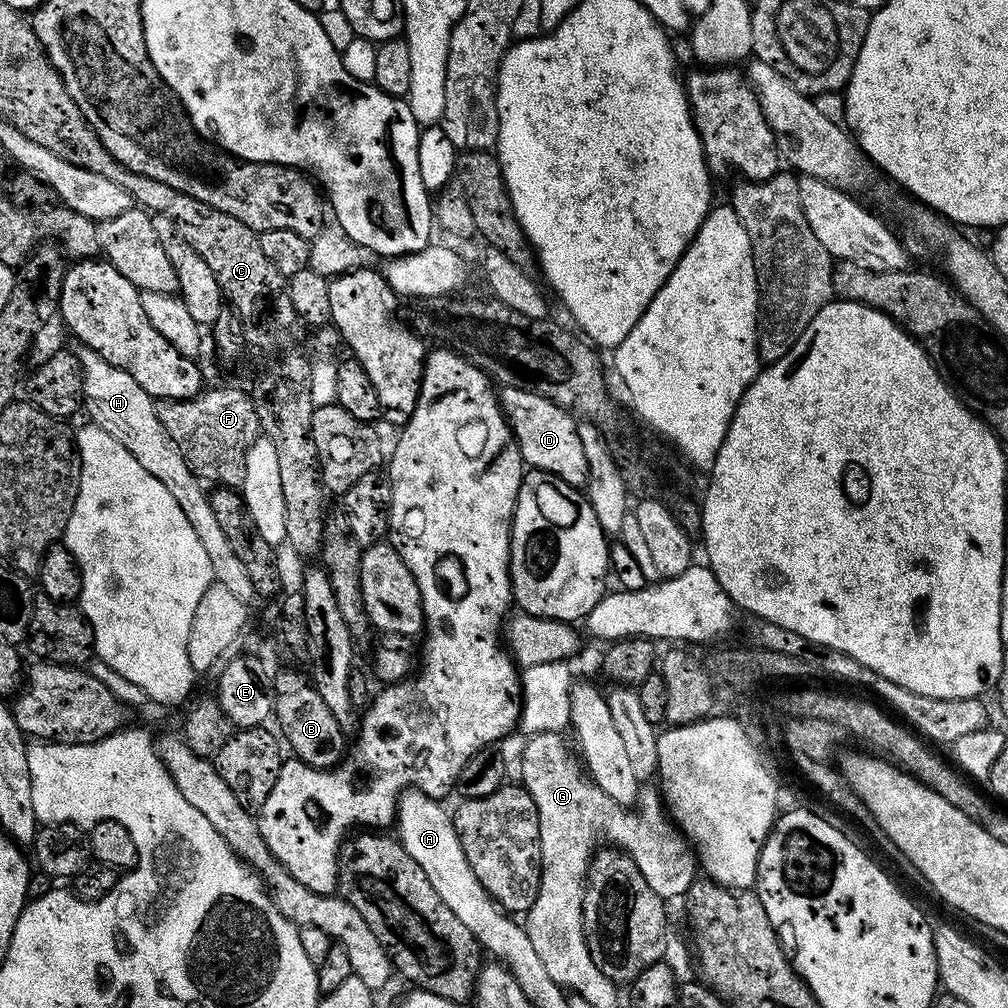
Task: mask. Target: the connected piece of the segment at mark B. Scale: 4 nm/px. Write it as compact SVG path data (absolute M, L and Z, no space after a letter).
M296 672L275 673L274 720L280 723L279 735L287 747L288 744L292 747L291 755L295 759L312 768L333 768L344 759L346 734L335 721L330 708L322 702L321 695L307 675L299 676Z

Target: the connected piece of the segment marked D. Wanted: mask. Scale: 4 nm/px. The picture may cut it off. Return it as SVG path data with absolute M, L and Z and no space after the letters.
M504 386L499 389L498 399L500 407L504 410L504 416L512 425L512 435L516 437L516 444L520 448L520 453L525 465L529 469L549 472L558 478L562 478L568 484L584 486L588 483L588 466L586 460L586 450L582 450L582 442L576 433L578 423L577 417L571 411L546 398L542 394L531 391L523 386Z

